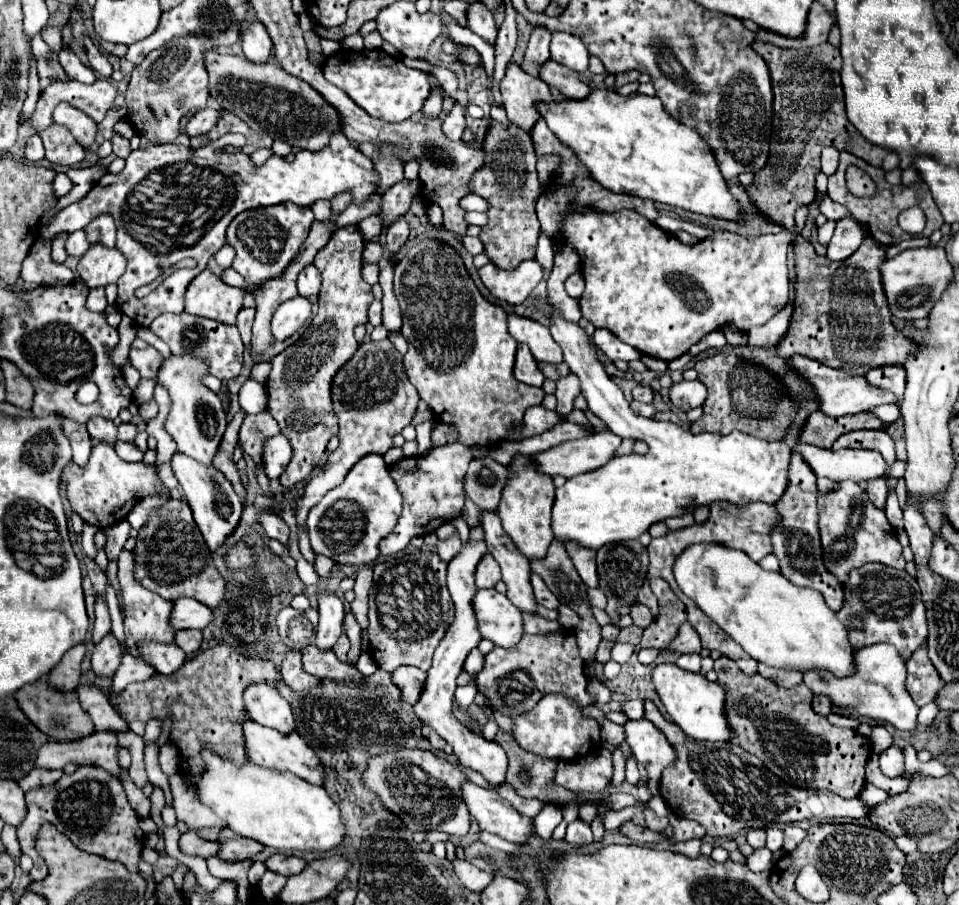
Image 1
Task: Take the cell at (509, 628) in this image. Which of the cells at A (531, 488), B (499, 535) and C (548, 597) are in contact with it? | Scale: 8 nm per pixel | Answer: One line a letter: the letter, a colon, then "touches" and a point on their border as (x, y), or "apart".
A: apart
B: touches (513, 603)
C: apart

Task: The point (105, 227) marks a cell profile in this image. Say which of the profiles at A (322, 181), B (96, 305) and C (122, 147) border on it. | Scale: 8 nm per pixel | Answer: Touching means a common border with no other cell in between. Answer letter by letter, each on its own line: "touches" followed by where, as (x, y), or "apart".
A: touches (114, 223)
B: apart
C: apart

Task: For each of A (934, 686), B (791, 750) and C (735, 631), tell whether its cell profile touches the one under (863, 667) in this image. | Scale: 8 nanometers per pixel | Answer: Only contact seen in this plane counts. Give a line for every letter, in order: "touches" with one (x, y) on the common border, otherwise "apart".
A: touches (907, 689)
B: touches (808, 688)
C: touches (831, 671)

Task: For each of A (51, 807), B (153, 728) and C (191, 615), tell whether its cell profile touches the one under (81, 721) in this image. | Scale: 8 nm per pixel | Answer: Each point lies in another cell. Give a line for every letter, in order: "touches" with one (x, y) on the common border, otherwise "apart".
A: apart
B: apart
C: apart

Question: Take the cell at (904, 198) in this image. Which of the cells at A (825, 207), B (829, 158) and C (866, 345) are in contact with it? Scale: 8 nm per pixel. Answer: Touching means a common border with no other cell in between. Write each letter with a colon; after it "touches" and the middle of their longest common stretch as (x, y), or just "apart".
A: touches (839, 203)
B: touches (837, 164)
C: touches (876, 240)

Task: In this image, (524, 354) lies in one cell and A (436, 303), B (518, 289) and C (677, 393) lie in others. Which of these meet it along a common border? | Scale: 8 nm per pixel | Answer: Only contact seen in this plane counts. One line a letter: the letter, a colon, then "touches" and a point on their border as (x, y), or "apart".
A: touches (514, 374)
B: apart
C: apart

